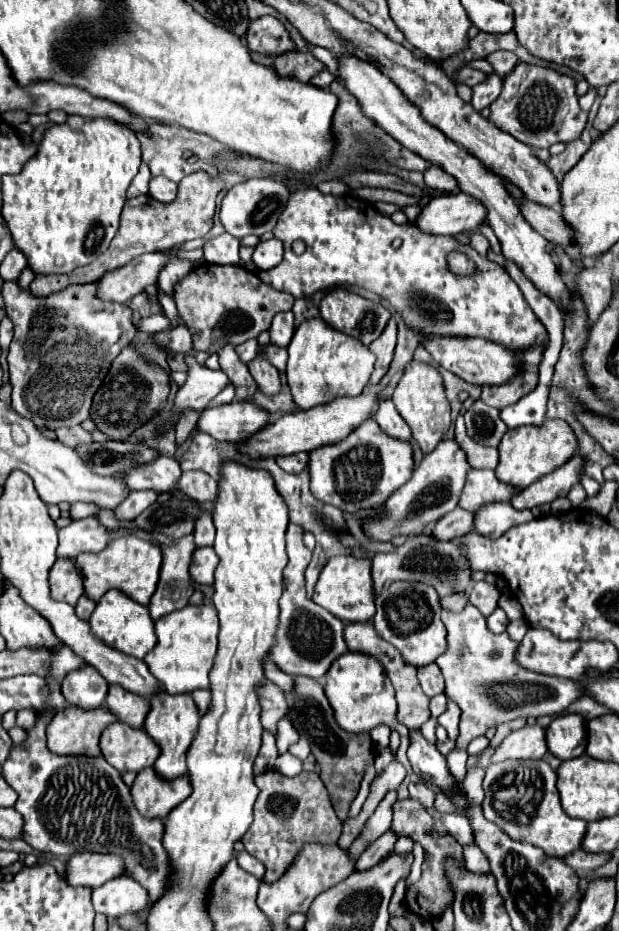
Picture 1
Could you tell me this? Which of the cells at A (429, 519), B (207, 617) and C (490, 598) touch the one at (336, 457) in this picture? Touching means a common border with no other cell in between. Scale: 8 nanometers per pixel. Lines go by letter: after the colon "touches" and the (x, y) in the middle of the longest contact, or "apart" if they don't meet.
A: touches (399, 488)
B: apart
C: apart

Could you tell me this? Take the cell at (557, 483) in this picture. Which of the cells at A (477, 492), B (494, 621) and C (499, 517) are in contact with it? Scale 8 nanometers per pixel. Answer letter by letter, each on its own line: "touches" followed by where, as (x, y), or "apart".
A: touches (515, 494)
B: apart
C: touches (517, 508)

